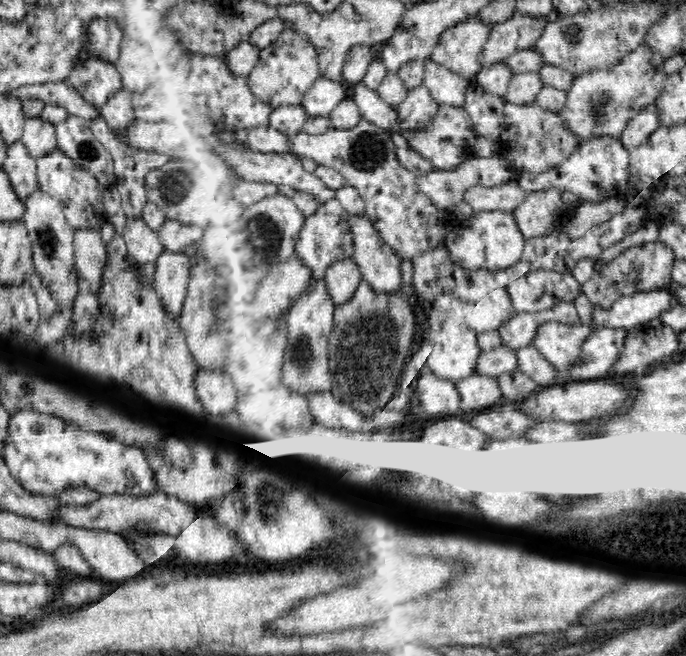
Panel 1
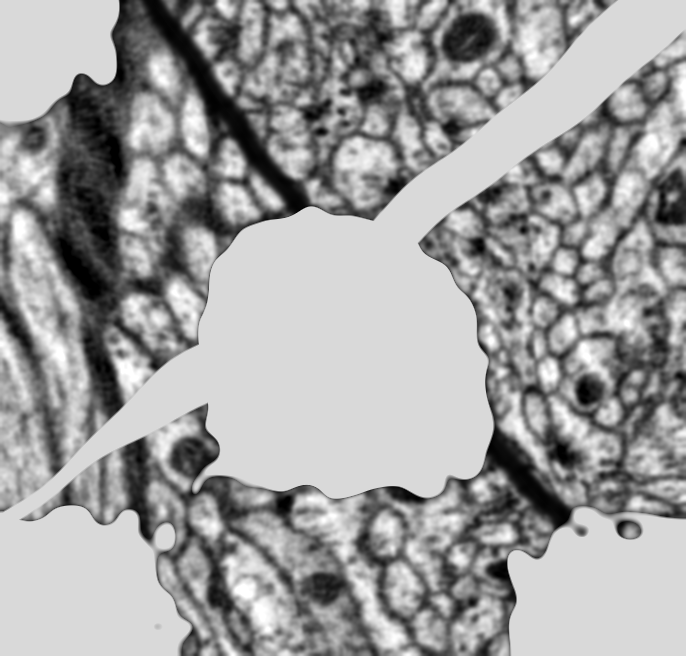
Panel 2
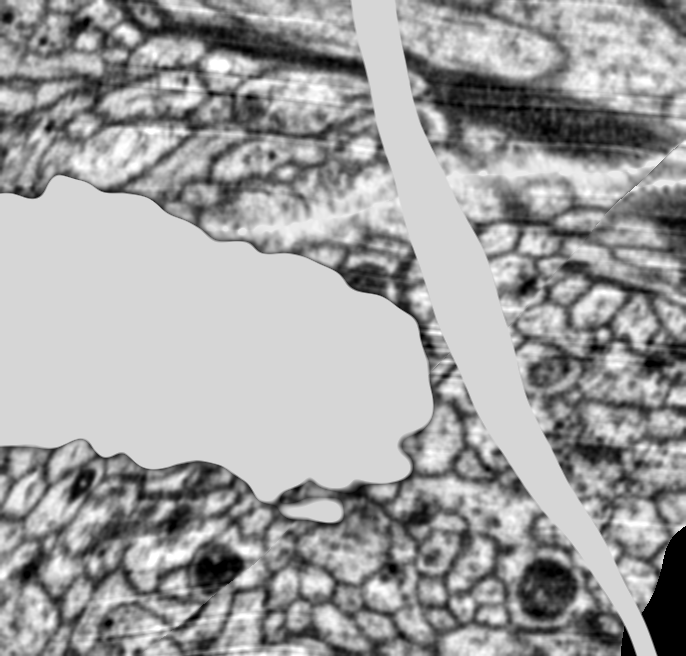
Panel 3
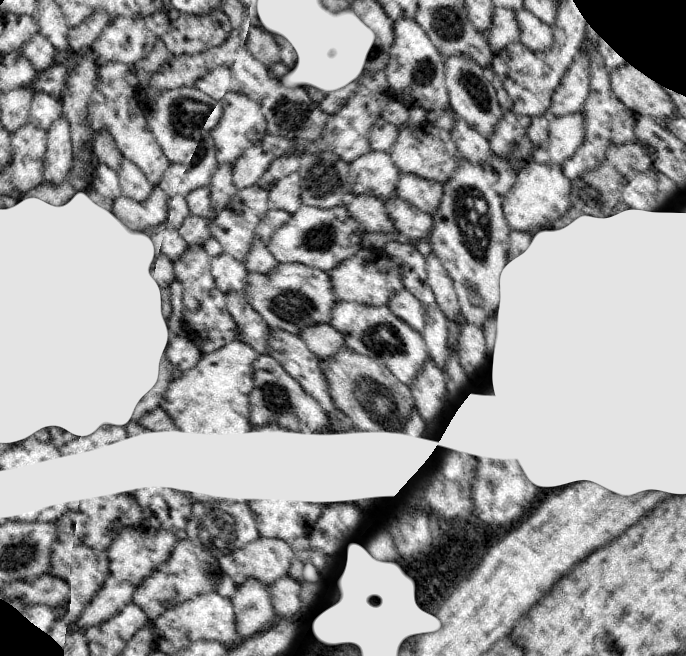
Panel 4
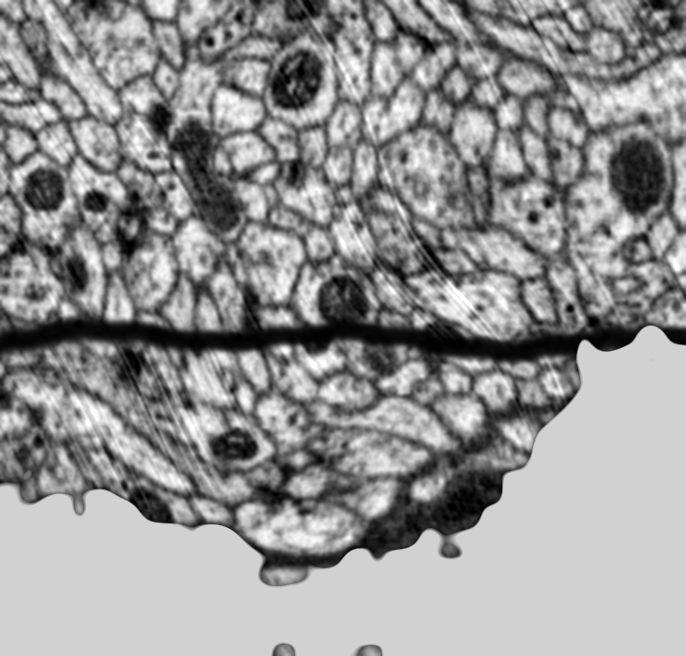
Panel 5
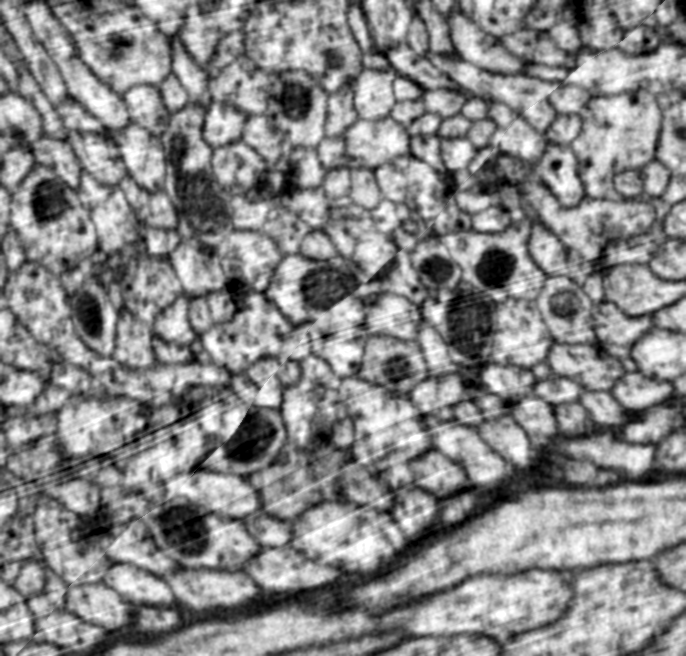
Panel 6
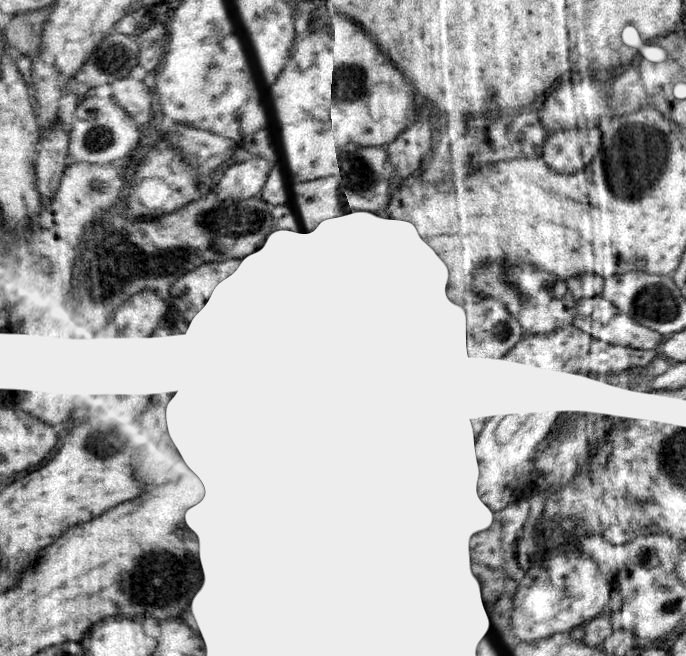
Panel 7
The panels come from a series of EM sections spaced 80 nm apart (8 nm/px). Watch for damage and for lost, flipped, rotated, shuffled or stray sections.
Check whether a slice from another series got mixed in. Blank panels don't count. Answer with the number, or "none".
7

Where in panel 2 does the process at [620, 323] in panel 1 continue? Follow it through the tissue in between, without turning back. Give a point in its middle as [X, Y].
[250, 23]

